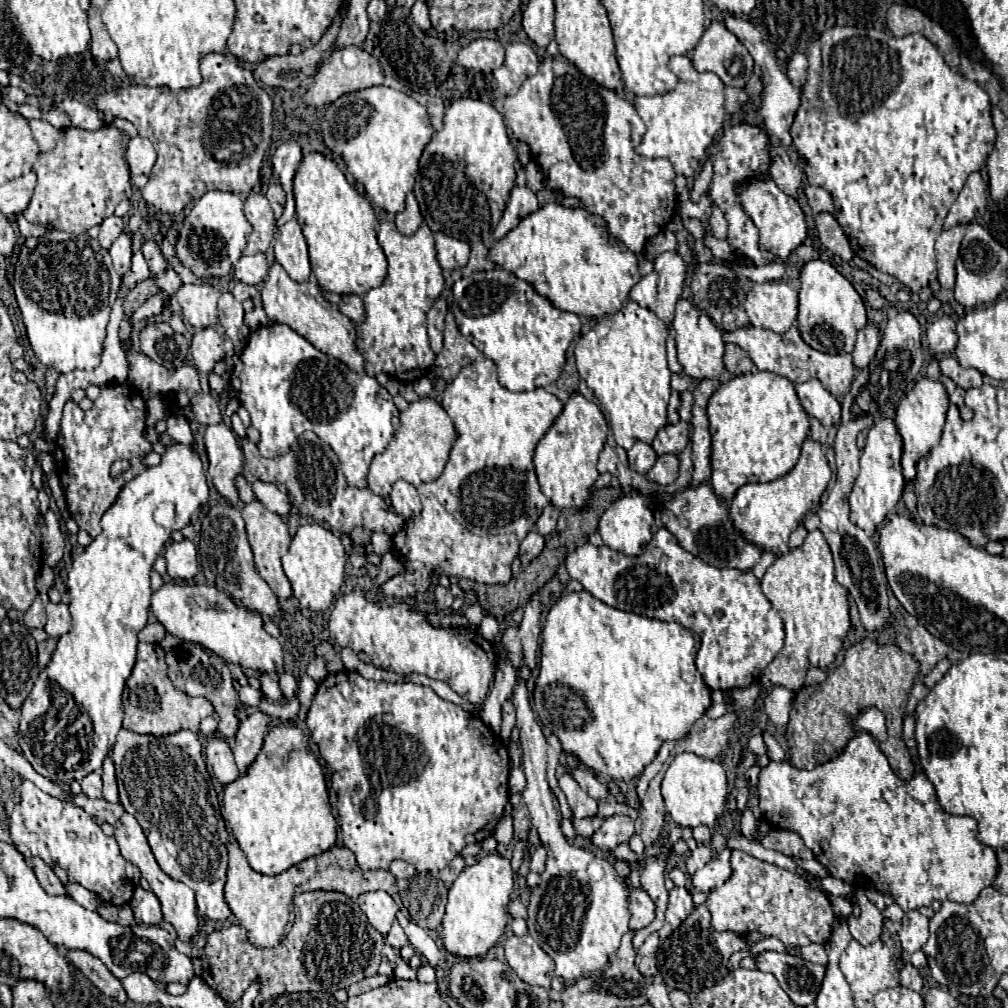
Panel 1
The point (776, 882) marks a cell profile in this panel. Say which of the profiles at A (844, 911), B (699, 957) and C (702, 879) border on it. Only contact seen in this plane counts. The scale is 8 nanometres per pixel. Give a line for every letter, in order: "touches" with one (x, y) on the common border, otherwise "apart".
A: touches (831, 907)
B: touches (720, 930)
C: touches (731, 869)

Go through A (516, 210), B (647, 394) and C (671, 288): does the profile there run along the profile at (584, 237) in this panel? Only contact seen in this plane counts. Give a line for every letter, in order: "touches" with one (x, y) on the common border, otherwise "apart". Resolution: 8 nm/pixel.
A: touches (518, 223)
B: touches (613, 312)
C: touches (632, 287)

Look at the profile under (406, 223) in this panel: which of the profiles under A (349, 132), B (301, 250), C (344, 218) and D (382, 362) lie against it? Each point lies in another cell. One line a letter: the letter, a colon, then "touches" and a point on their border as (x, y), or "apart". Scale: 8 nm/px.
A: touches (404, 203)
B: apart
C: apart
D: touches (403, 233)

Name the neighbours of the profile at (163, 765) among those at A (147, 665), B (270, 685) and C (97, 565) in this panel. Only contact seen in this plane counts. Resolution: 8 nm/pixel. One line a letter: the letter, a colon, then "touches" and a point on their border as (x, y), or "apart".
A: touches (160, 735)
B: apart
C: touches (115, 740)

